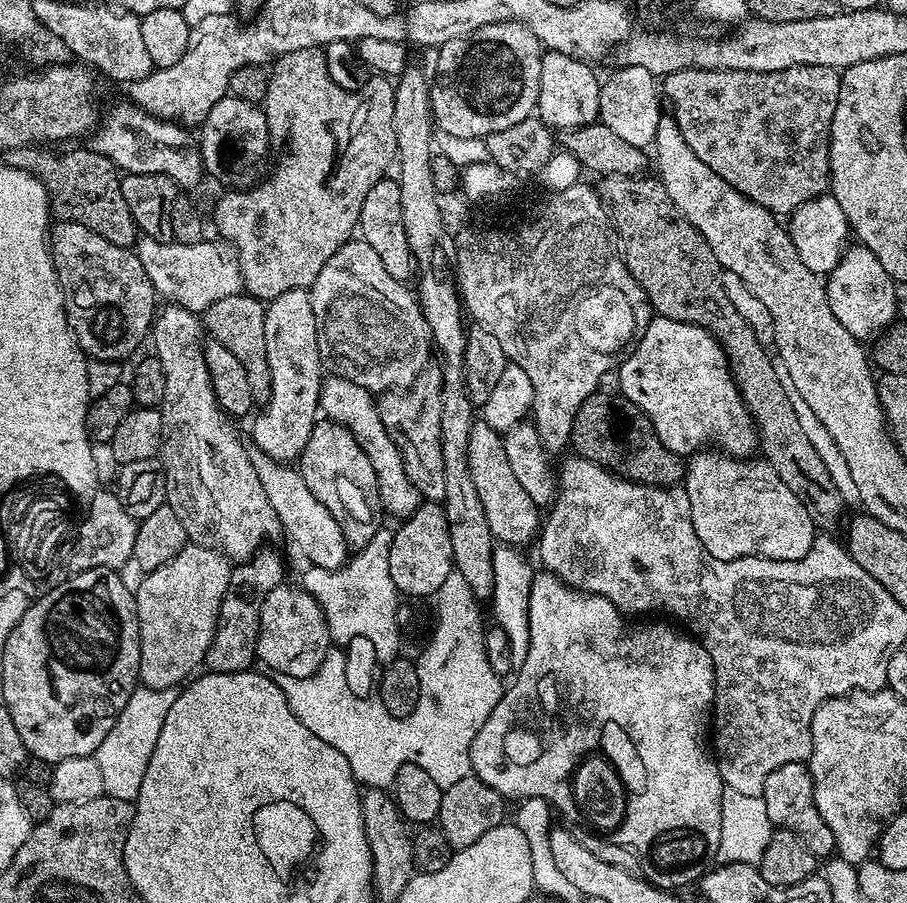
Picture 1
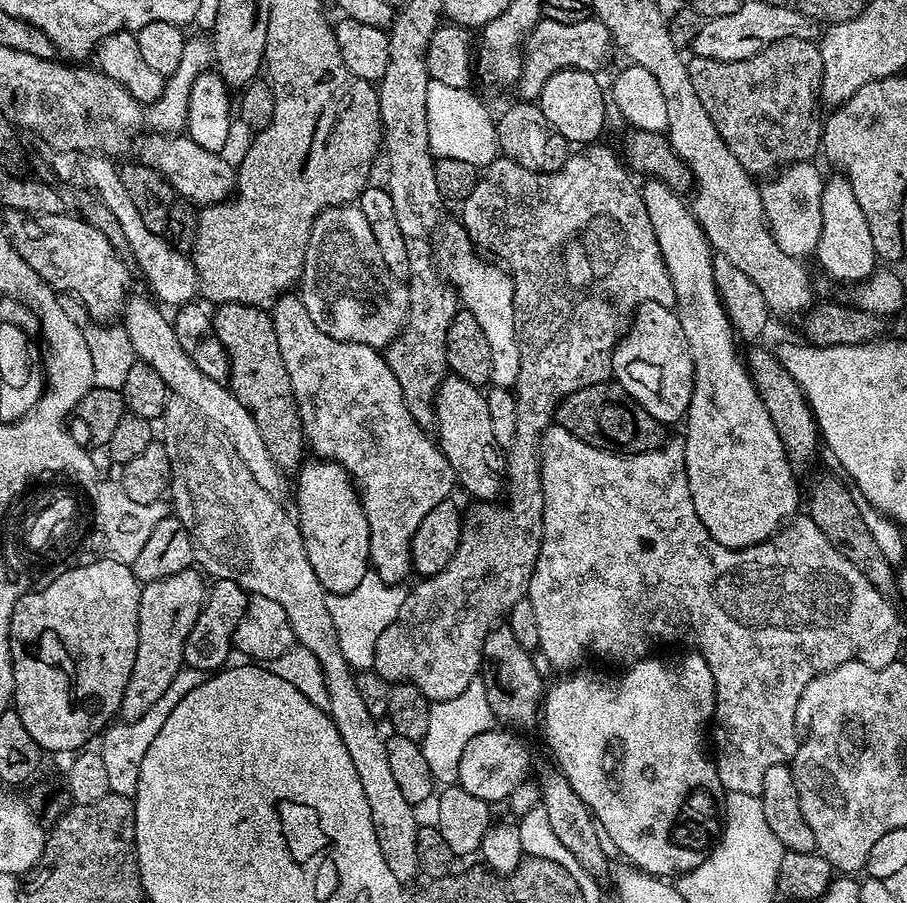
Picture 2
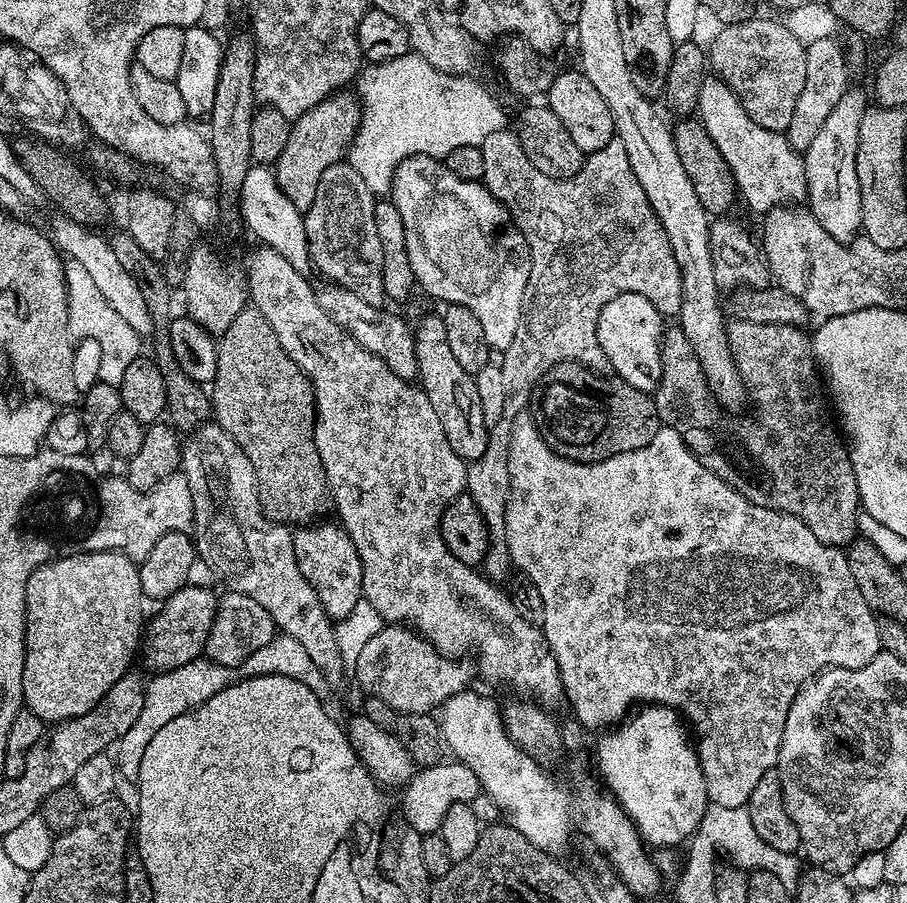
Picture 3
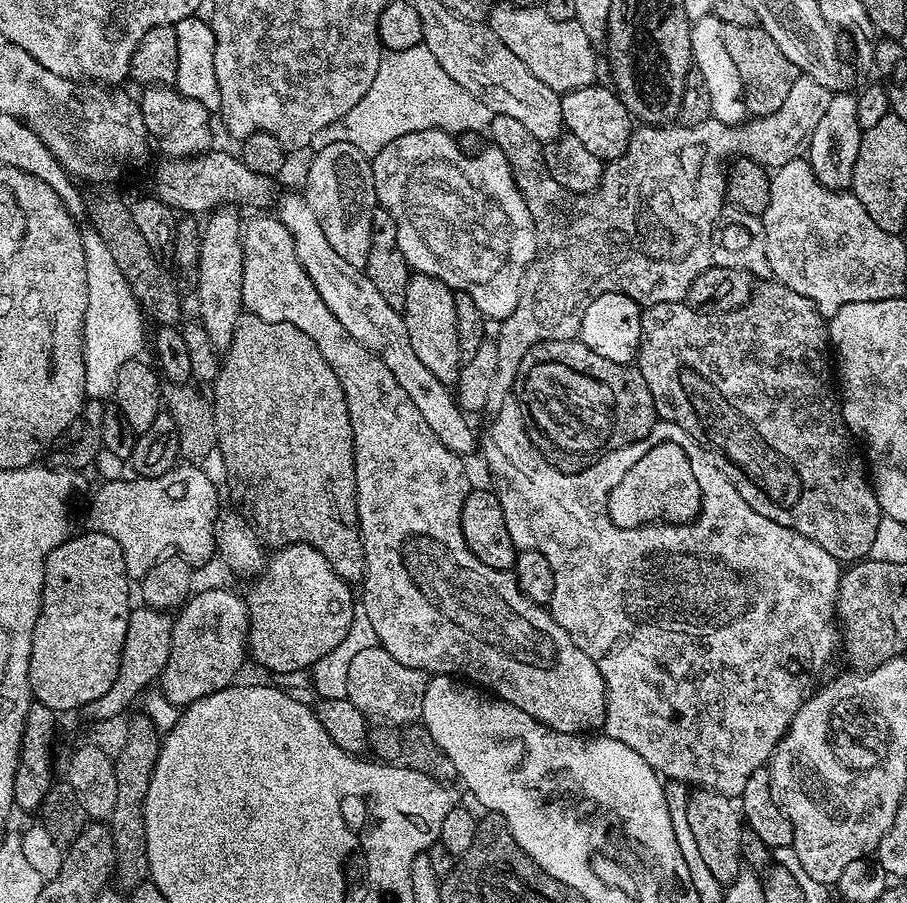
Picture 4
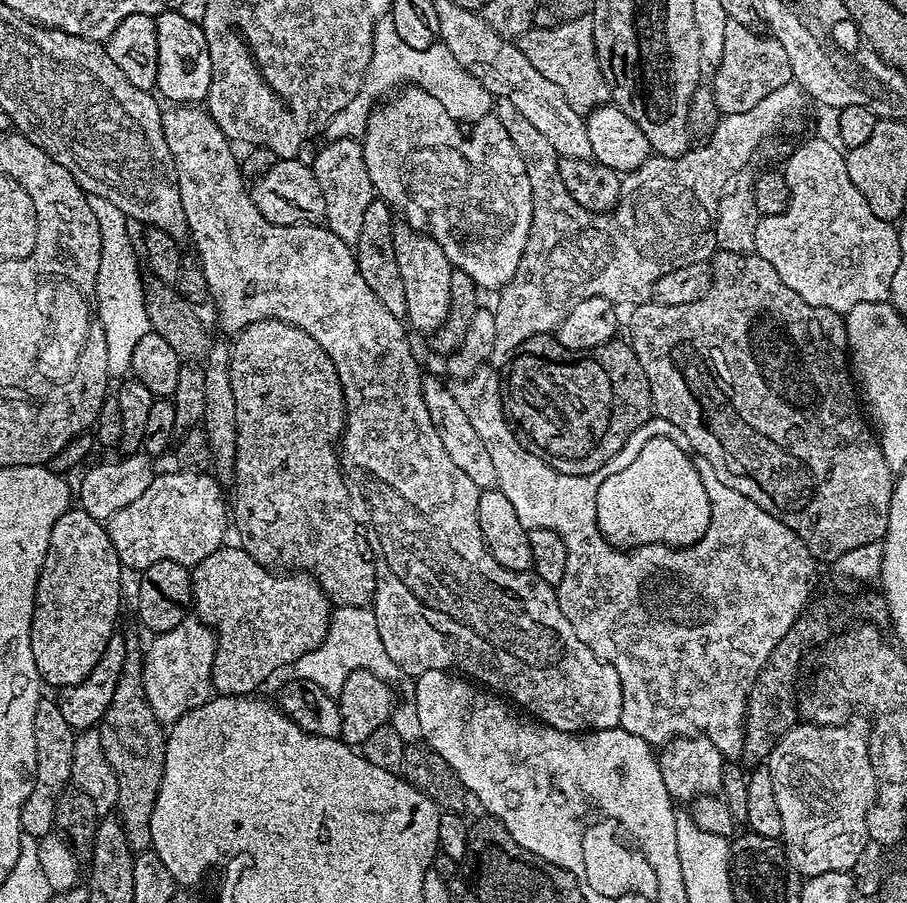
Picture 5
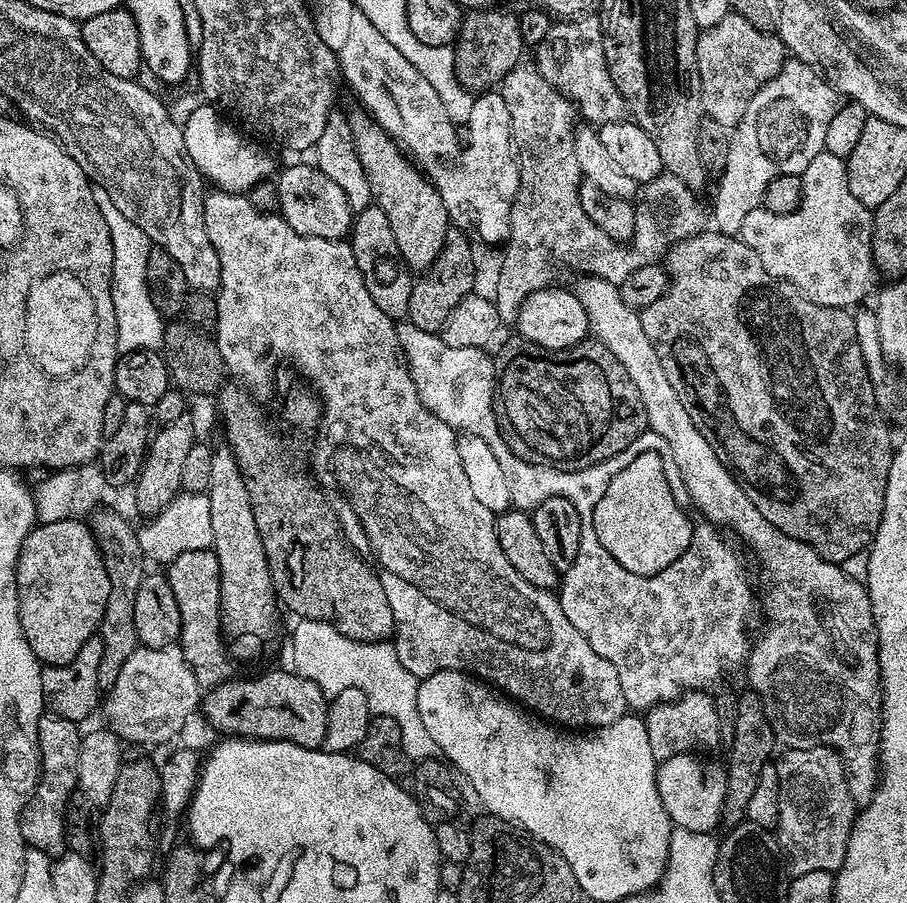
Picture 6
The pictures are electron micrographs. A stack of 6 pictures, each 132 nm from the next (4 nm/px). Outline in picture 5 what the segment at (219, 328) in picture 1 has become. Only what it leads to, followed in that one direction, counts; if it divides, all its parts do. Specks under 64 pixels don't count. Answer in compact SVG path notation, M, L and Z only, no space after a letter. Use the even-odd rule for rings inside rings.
M263 320L246 326L235 333L230 347L230 386L234 390L234 406L236 407L236 471L234 473L234 485L236 484L236 501L231 501L230 512L234 517L234 528L240 531L239 547L244 548L263 568L279 566L284 570L306 572L314 577L318 586L328 595L329 601L336 606L354 606L355 608L367 608L373 603L376 594L376 565L366 555L362 547L362 536L358 531L358 525L352 516L352 505L348 503L348 491L344 475L340 473L340 457L338 445L344 434L344 391L342 382L338 378L338 370L334 370L334 362L330 362L330 354L306 334L298 326L281 320Z

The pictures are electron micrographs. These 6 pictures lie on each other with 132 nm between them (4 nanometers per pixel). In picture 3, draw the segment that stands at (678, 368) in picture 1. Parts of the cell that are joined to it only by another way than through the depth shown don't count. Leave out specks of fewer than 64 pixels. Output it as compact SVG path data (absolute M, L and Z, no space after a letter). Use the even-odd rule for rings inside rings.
M618 294L618 298L610 298L610 302L606 302L606 306L602 306L602 314L598 314L594 334L604 351L607 367L619 379L625 380L636 390L652 394L655 393L656 387L660 384L662 378L662 341L666 331L664 323L666 323L665 317L654 306L654 302L650 302L650 298L646 298L642 294Z

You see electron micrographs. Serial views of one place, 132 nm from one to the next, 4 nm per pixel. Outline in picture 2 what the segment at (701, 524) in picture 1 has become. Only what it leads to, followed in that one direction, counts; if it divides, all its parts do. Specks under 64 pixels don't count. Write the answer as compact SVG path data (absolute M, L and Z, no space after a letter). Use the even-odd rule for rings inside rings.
M655 178L645 179L645 184L642 184L642 191L644 194L644 205L646 206L646 214L650 214L650 226L654 226L654 238L658 238L658 246L660 247L660 253L662 254L662 258L664 259L664 265L666 266L666 270L670 274L670 282L674 286L674 294L676 295L676 306L675 313L679 320L682 322L682 330L686 334L686 342L690 346L690 356L692 358L692 365L694 366L694 378L692 379L692 398L690 400L690 406L688 407L688 414L686 419L683 421L682 429L684 428L684 436L682 435L682 443L684 445L684 465L686 466L686 478L688 479L688 485L690 486L690 498L694 502L694 510L698 514L698 518L702 522L702 526L706 526L706 530L710 534L710 538L714 538L714 542L718 542L722 546L726 546L727 548L735 548L737 550L743 550L745 548L753 548L756 544L762 544L773 539L772 536L776 531L783 529L785 525L789 523L797 515L796 507L801 507L802 504L802 492L800 496L800 488L796 485L796 476L792 473L792 468L794 469L793 461L790 459L787 452L784 451L784 443L782 442L782 438L778 434L778 430L774 426L774 422L770 418L770 414L766 410L766 406L762 402L762 398L758 394L758 390L756 389L756 383L752 381L752 373L749 372L747 363L742 359L742 356L739 356L736 353L736 344L738 345L737 337L734 335L734 329L732 323L728 321L728 315L726 314L726 310L724 309L724 303L720 300L720 295L718 294L718 290L716 289L716 283L714 282L714 270L712 269L712 258L713 258L713 250L711 244L708 243L708 239L706 238L706 234L700 229L700 223L696 221L696 215L693 214L692 209L690 207L689 201L685 199L683 195L679 192L675 192L670 186L666 186L661 180L657 180Z

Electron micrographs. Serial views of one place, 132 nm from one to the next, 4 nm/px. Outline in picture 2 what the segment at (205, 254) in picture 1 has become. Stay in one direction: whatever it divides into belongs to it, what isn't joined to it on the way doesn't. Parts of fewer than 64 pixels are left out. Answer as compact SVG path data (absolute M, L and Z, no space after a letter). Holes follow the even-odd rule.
M52 152L50 158L52 158L52 168L61 176L59 178L61 181L68 182L75 177L77 181L102 194L107 209L118 218L119 225L122 226L123 233L126 234L127 251L136 259L137 266L148 279L157 296L155 299L161 305L179 306L191 304L197 299L196 267L192 264L191 259L176 247L175 243L169 242L161 233L149 230L146 227L146 222L142 222L142 217L138 214L134 202L130 202L130 194L126 191L126 186L122 186L120 168L111 159L99 154L71 156L58 152Z

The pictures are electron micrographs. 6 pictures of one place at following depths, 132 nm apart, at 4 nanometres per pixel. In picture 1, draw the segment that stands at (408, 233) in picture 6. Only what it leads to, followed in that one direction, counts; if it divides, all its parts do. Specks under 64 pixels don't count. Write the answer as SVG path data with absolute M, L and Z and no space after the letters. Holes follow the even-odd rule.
M473 423L468 462L470 478L474 478L474 486L478 489L482 510L486 510L486 522L490 522L493 537L504 546L521 546L520 544L528 544L531 540L533 543L542 528L542 512L512 472L510 461L506 458L503 435L493 430L489 424Z

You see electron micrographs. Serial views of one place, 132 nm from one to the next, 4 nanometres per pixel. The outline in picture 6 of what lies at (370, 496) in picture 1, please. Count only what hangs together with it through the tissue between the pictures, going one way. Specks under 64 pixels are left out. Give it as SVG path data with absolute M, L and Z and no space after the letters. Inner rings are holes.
M211 548L186 550L186 554L178 554L178 558L166 565L166 575L178 602L178 614L182 614L178 643L186 662L194 669L194 678L198 678L201 689L207 690L233 679L233 661L221 635L220 571L216 553Z

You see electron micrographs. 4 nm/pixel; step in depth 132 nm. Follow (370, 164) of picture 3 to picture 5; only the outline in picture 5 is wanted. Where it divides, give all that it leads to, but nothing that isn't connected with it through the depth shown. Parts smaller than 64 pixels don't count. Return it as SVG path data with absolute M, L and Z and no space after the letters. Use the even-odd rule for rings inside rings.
M386 15L383 19L384 24L377 22L380 28L374 28L372 58L367 74L363 76L362 86L351 102L347 103L342 110L338 110L327 124L324 134L328 140L361 139L373 106L384 98L382 97L384 94L389 95L403 86L418 87L432 94L434 98L438 98L438 102L445 107L446 112L459 122L468 120L467 122L473 124L493 111L494 97L472 74L459 65L458 58L454 57L449 47L437 42L430 45L426 51L415 50L403 42L398 34L392 36L394 22L388 24L391 15ZM452 88L456 88L456 92L452 92ZM452 96L456 96L460 104L452 104Z

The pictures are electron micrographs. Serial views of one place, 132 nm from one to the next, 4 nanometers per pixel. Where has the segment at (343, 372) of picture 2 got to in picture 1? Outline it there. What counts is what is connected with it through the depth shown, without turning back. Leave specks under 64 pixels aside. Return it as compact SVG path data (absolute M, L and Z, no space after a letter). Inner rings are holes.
M332 374L329 380L327 377L320 385L319 411L335 424L346 426L346 430L354 436L358 446L362 446L366 458L370 458L370 466L374 466L378 478L378 490L383 511L385 513L393 512L396 518L410 515L422 503L422 497L420 491L412 485L406 474L400 448L394 443L392 435L388 433L382 422L377 397L362 386L345 380L343 376Z

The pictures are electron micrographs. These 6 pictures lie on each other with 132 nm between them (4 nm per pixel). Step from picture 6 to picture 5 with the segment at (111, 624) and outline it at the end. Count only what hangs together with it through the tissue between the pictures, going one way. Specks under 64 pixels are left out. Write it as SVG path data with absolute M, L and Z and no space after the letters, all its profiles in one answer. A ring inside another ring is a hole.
M125 631L123 638L124 665L114 686L114 698L110 698L110 706L106 706L106 714L100 720L98 731L106 762L110 762L110 770L114 770L118 778L115 811L126 834L126 842L137 854L152 847L150 814L154 814L158 786L162 786L162 770L166 762L166 728L146 702L142 644L140 648L140 640L132 632Z

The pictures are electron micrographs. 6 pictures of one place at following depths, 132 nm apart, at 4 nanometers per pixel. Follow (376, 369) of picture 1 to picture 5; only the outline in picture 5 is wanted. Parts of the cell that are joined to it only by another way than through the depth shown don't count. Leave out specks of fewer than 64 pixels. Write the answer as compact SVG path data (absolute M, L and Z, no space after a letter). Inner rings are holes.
M359 139L328 140L319 149L317 160L311 168L325 199L323 223L334 234L338 234L342 242L354 246L358 242L358 234L362 234L366 206L370 206L374 198L370 174L366 170L363 143Z

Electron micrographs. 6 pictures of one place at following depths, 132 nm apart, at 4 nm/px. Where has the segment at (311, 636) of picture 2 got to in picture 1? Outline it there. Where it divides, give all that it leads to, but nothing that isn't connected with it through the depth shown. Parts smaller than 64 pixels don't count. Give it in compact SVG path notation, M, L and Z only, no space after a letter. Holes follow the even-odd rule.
M169 303L163 305L153 319L153 326L150 330L150 340L154 342L153 353L158 358L162 368L164 368L164 396L158 405L162 414L162 446L160 447L159 461L164 470L164 481L166 482L166 504L174 510L174 514L178 514L178 518L182 518L182 526L186 526L186 534L189 541L193 544L201 544L207 548L219 548L229 561L243 562L250 560L261 546L267 545L271 536L280 536L282 529L278 522L278 514L274 514L274 506L270 506L270 498L266 498L266 490L262 490L262 482L258 482L258 470L254 470L252 465L252 457L249 449L244 449L244 444L240 441L240 436L236 433L236 428L231 419L220 409L220 404L216 400L216 395L212 390L210 382L210 374L206 368L204 356L204 328L201 319L193 312L186 310L184 307Z

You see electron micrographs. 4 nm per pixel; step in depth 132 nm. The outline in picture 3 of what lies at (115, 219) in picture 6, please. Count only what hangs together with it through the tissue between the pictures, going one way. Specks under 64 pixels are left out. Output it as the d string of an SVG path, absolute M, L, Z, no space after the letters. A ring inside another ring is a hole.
M73 262L65 263L64 281L68 287L68 325L73 337L77 341L98 342L98 347L102 350L102 362L98 365L98 380L119 386L130 362L141 355L142 338L130 328L129 323L114 310L114 307L110 306L110 302L102 296L85 267Z

